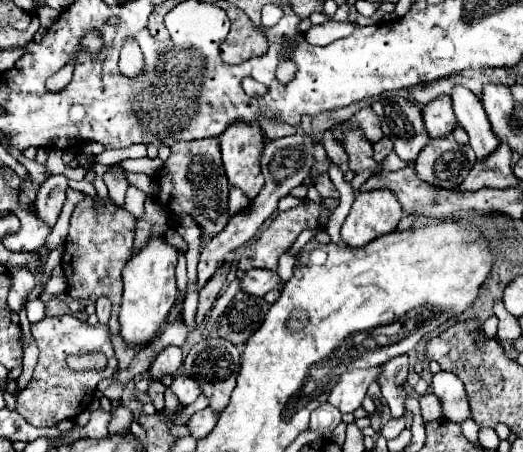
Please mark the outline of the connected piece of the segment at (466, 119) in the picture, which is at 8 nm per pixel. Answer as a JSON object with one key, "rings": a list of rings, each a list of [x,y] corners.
{"rings":[[[455,87],[451,99],[457,121],[467,131],[469,145],[473,147],[477,161],[485,159],[485,155],[491,155],[499,147],[499,139],[491,129],[483,103],[465,87]]]}

